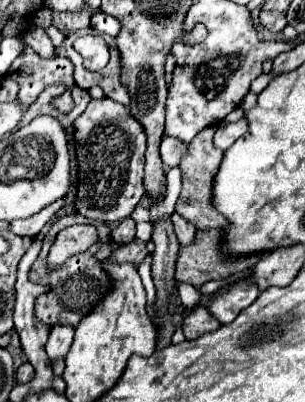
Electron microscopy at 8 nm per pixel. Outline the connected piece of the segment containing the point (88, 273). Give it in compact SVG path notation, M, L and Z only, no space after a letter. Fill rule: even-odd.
M76 213L76 215L64 215L64 217L60 217L56 223L52 223L50 231L44 235L42 249L40 249L40 253L38 253L38 259L34 261L34 265L32 265L32 269L30 269L30 281L36 281L38 285L48 287L48 291L42 293L42 295L38 297L38 301L36 301L36 305L34 305L34 317L38 317L38 321L42 321L42 323L48 325L48 327L54 327L56 323L62 323L62 325L66 323L66 325L76 327L76 325L82 321L82 317L90 315L90 311L94 309L94 305L98 305L98 303L106 297L106 293L110 293L110 289L112 289L112 279L110 279L110 275L104 271L102 261L96 259L96 253L102 249L102 245L104 245L106 241L110 241L110 227L108 227L104 221L94 221L94 219L88 219L88 217L80 215L80 213ZM68 221L70 221L70 225L74 225L74 223L90 223L90 225L94 225L94 227L98 229L100 239L98 239L98 243L96 243L94 247L90 247L86 253L80 253L80 255L76 255L76 257L70 257L62 267L58 267L58 269L48 269L48 267L46 267L46 255L48 255L48 247L50 247L50 235L52 235L52 233L56 235L60 229L68 227Z

